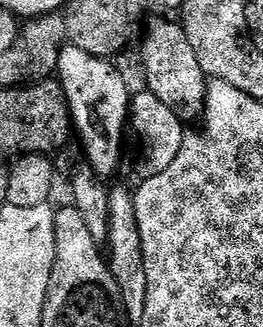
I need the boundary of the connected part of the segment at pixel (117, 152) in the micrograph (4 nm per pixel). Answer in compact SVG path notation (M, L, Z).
M65 45L60 51L58 80L72 114L72 123L84 138L84 151L91 170L101 177L112 175L124 159L124 130L130 127L130 90L128 83L111 67L108 59L99 59L80 47Z

